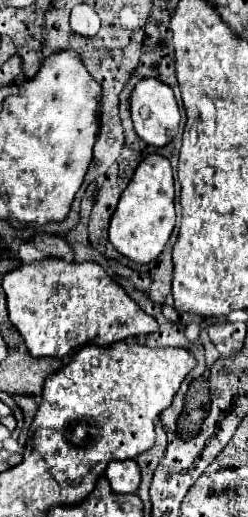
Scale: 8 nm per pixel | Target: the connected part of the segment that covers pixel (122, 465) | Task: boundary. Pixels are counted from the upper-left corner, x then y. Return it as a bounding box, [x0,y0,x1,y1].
[105,459,141,493]

